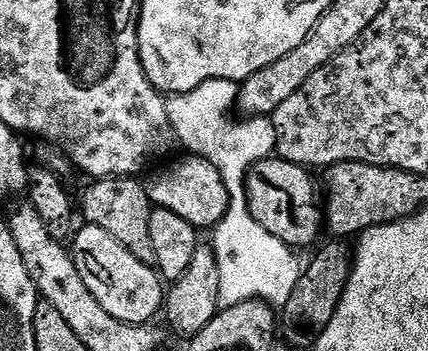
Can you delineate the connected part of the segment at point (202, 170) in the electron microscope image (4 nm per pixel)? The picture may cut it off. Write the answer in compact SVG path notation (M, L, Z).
M193 155L183 158L156 176L149 174L143 182L145 193L155 208L175 212L199 231L213 230L226 217L230 206L227 185L212 163Z

